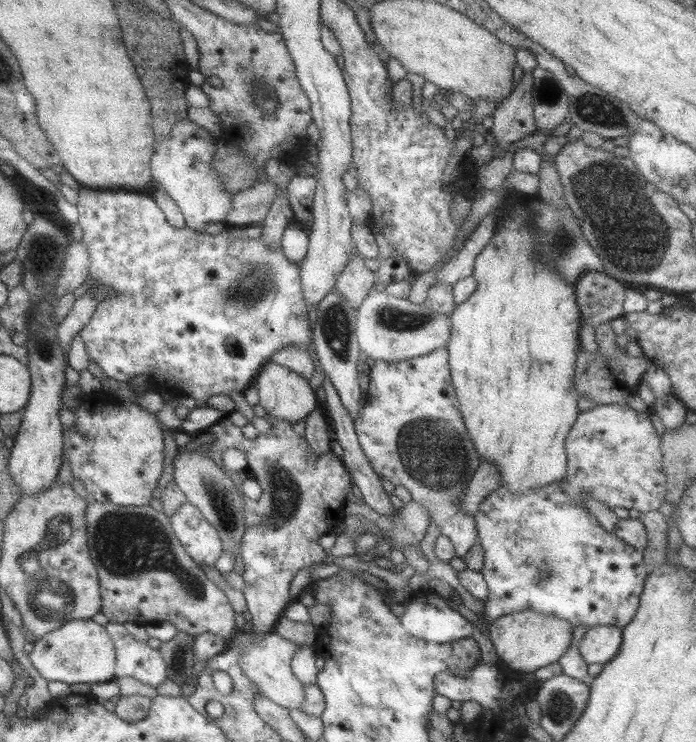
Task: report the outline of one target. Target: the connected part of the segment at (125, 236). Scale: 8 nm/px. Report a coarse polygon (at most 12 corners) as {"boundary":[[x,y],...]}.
{"boundary":[[79,190],[103,374],[199,404],[312,340],[258,238]]}

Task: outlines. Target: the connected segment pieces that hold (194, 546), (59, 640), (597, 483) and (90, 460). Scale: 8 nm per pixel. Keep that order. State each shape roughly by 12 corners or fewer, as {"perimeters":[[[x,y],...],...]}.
{"perimeters":[[[189,502],[171,514],[187,556],[214,566],[222,551],[215,528]],[[76,619],[33,643],[46,679],[96,684],[116,678],[103,626]],[[648,413],[578,414],[559,481],[607,508],[664,502],[660,438]],[[127,401],[79,404],[63,460],[90,500],[147,506],[161,420]]]}

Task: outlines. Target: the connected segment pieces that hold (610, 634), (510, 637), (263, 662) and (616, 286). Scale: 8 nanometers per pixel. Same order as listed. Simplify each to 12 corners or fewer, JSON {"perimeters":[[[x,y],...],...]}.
{"perimeters":[[[588,628],[577,644],[587,664],[605,664],[620,650],[622,630]],[[533,610],[487,625],[500,662],[520,674],[557,661],[573,629]],[[274,632],[243,633],[225,650],[240,649],[240,670],[259,695],[287,710],[305,695],[290,668],[301,645]],[[602,271],[574,284],[582,322],[625,314],[626,287]]]}

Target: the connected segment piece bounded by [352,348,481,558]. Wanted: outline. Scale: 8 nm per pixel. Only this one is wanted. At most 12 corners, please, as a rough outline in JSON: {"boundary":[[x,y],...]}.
{"boundary":[[446,348],[371,361],[352,419],[379,478],[429,511],[455,557],[481,456]]}

